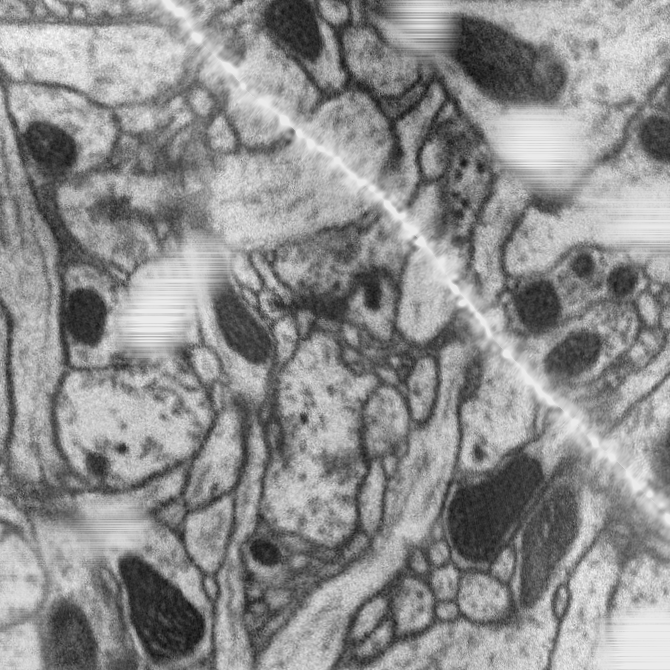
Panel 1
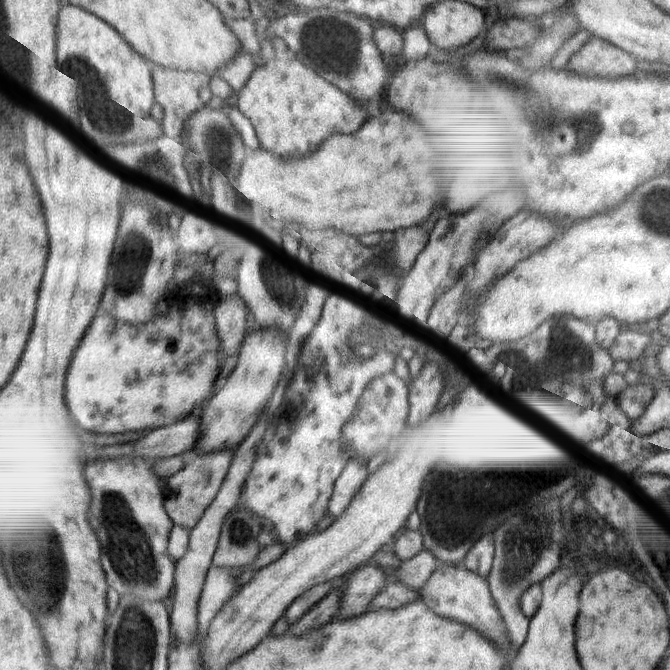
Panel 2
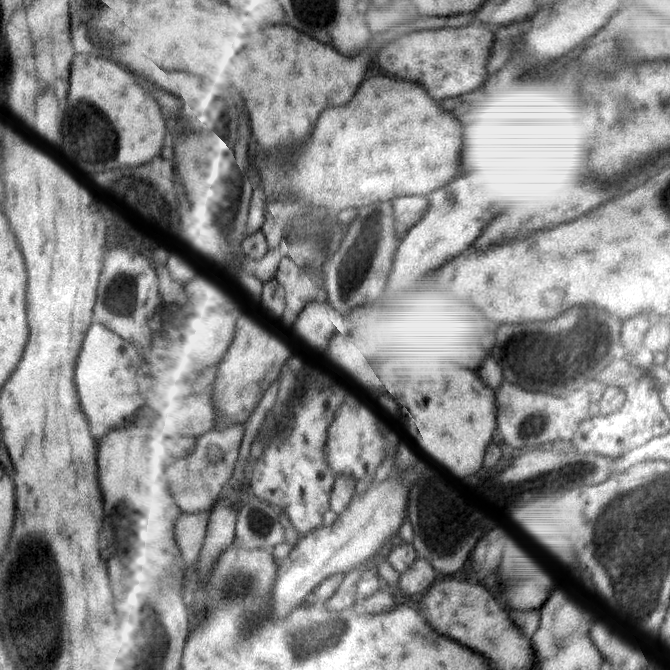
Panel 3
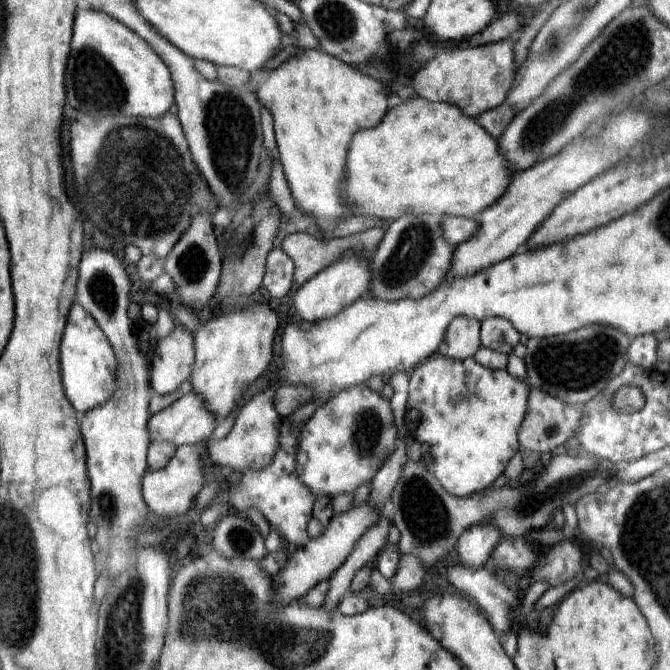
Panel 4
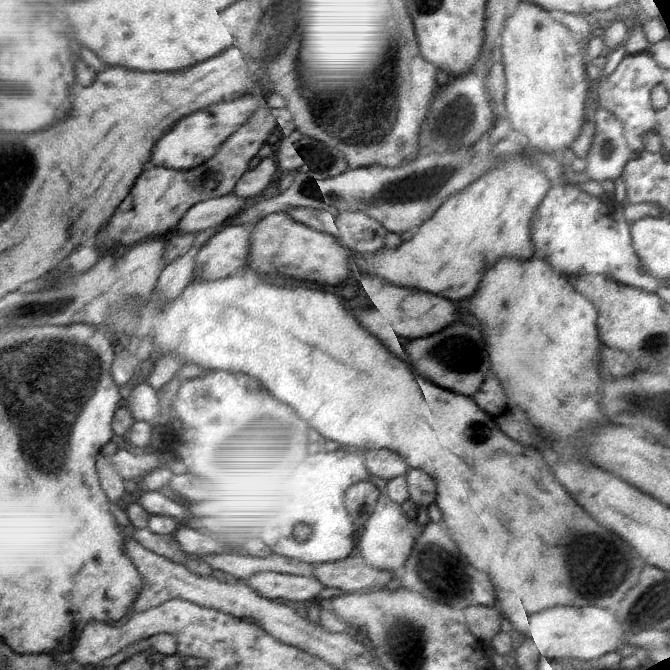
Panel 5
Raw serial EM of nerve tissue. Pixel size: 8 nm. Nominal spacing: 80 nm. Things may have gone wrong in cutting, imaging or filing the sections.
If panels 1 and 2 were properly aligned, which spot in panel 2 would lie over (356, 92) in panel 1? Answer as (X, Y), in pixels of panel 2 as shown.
(395, 123)

